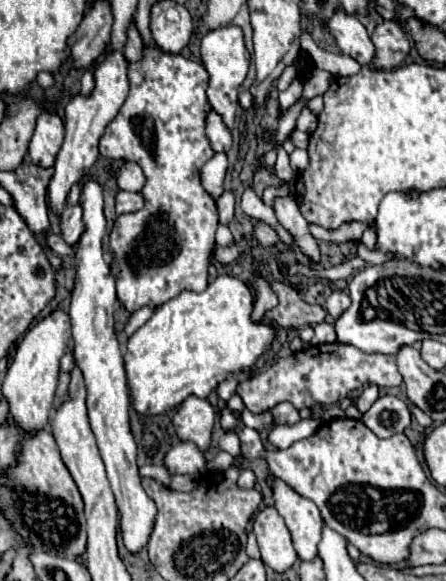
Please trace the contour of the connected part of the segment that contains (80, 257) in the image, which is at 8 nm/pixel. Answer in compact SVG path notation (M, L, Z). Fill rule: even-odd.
M88 177L82 183L82 193L78 205L82 207L82 221L84 231L74 249L76 257L76 277L72 289L72 303L70 303L70 319L72 319L72 339L74 339L74 359L80 367L86 389L88 389L88 417L92 431L98 441L98 449L102 453L108 479L116 497L118 513L120 513L120 535L124 547L130 553L140 553L146 549L154 517L156 505L146 495L138 465L136 465L136 443L130 433L128 411L130 411L130 395L126 387L126 369L124 359L118 347L118 339L114 333L114 305L116 305L116 289L114 277L110 275L110 267L102 257L102 237L106 235L106 217L104 217L104 201L102 201L102 185Z

